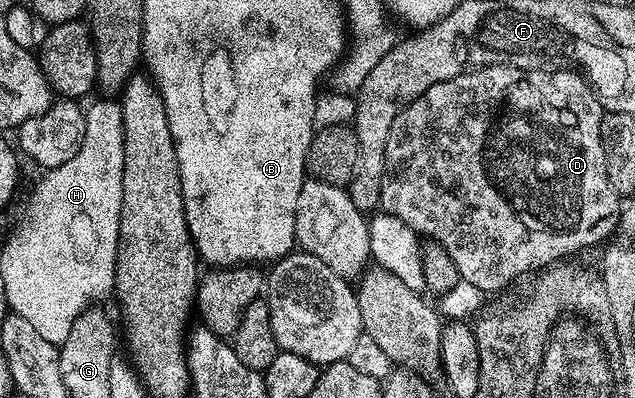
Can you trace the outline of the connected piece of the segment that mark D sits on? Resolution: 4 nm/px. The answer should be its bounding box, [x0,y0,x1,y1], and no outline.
[380,64,619,294]

